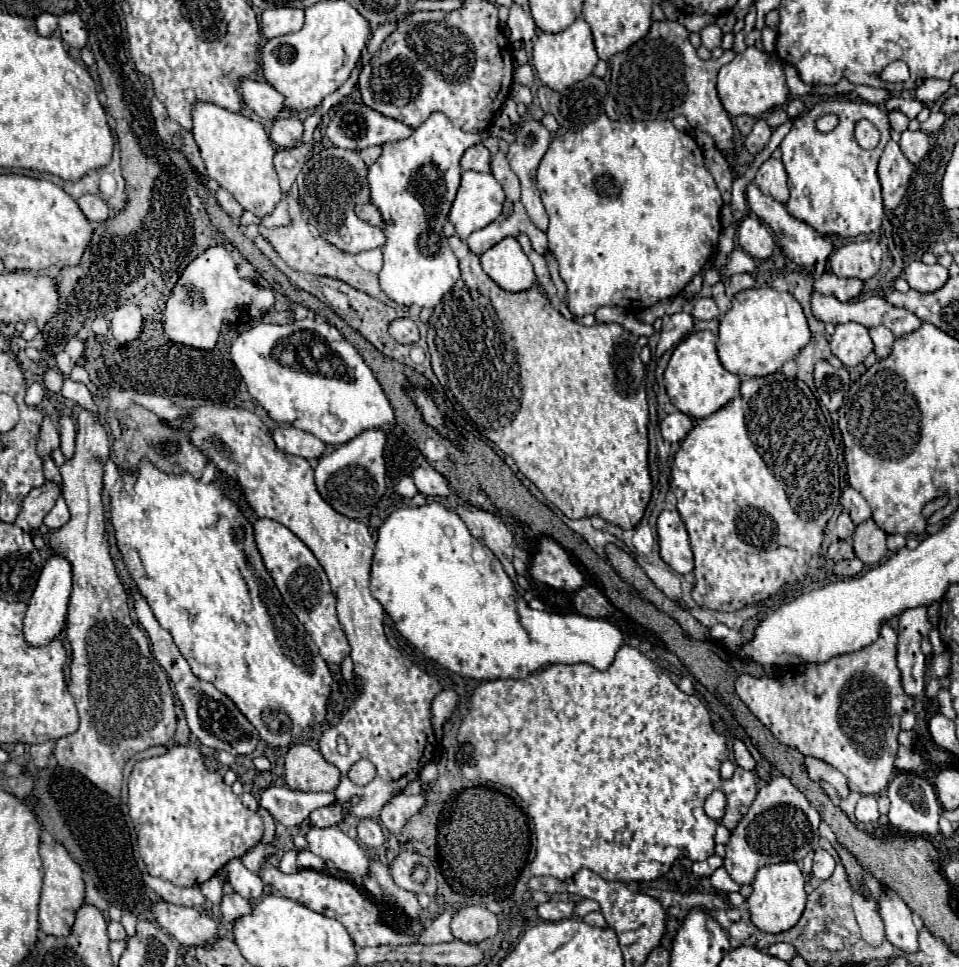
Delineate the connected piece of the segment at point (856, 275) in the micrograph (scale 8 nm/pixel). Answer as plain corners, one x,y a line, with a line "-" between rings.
879,241
848,243
840,247
836,253
832,253
830,257
832,273
842,279
866,281
878,273
882,257
885,255
888,255
887,246

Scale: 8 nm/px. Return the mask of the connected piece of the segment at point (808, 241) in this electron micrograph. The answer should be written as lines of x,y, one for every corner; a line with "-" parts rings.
748,183
748,185
746,185
746,199
748,199
750,209
752,209
768,227
772,227
772,229
776,231
776,235
780,235
780,239
782,239
782,249
784,249
784,253
788,255
788,259
792,259
792,261
796,261
796,263
800,263
800,265
806,265
806,267
816,265
818,261
828,259
828,255
832,253
832,237
824,237
824,235
816,233
812,227
808,227
806,223
794,219
794,217
786,211
786,207
784,207
782,203
774,201
772,197
766,197
766,195
758,189
756,183

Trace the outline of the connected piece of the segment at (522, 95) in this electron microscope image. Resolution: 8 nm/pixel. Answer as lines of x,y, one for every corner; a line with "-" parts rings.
514,83
512,89
510,89
510,99
514,99
516,103
524,103
526,107
530,107
532,105
532,91
530,91
530,87

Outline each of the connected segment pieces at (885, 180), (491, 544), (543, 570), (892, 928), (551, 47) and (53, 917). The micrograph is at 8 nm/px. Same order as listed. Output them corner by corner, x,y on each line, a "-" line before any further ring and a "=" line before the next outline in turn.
890,141
878,163
878,177
884,195
884,207
896,209
908,189
914,165
904,157
900,145
=
456,505
454,511
466,523
470,533
500,559
508,577
512,581
516,581
516,573
514,573
514,567
512,567
514,537
512,537
512,531
504,525
504,521
498,515
492,515
488,511
476,509
476,507
=
550,537
538,541
536,553
530,565
530,577
552,589
562,589
568,593
578,591
584,585
584,575
570,561
568,553
=
882,885
882,893
876,901
878,915
884,923
886,939
902,951
918,949
918,929
912,923
912,911
908,905
888,887
=
580,17
568,29
556,33
556,35
554,33
540,33
536,37
536,43
534,43
532,63
534,63
534,69
540,77
540,81
554,91
562,91
568,85
586,79
598,63
598,55
596,55
596,49
594,49
590,25
=
40,843
40,857
44,863
44,885
38,907
38,923
46,935
62,937
74,925
74,913
84,903
82,869
72,861
68,851
60,843

